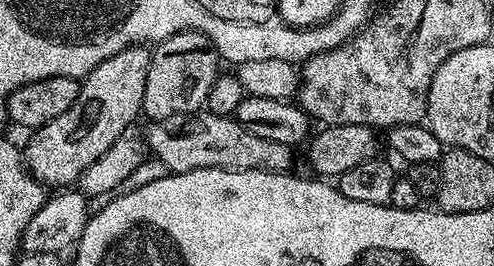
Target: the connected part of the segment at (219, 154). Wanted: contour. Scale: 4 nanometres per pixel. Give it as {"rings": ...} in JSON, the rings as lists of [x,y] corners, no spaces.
{"rings":[[[198,112],[180,114],[167,120],[148,123],[149,131],[143,134],[152,157],[162,161],[169,172],[182,174],[203,168],[220,170],[258,170],[284,174],[292,171],[294,147],[278,144],[276,140],[263,140],[237,122],[236,117],[224,114]]]}

